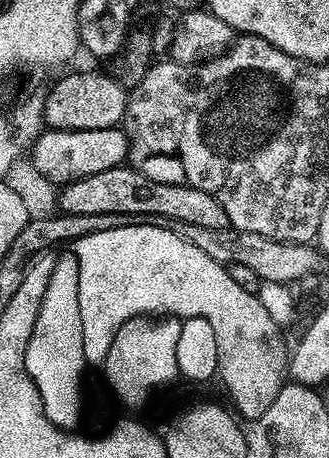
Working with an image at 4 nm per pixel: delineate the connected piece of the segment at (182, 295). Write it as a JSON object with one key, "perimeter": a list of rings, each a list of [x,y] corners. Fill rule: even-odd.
{"perimeter":[[[130,224],[72,240],[69,247],[60,249],[58,254],[71,256],[71,260],[75,260],[75,276],[79,276],[79,280],[75,280],[75,289],[84,356],[88,365],[99,366],[104,363],[114,335],[129,318],[146,317],[148,314],[159,318],[200,316],[215,324],[219,359],[217,376],[219,380],[223,379],[228,394],[235,399],[234,411],[244,421],[250,422],[261,418],[261,414],[273,406],[273,398],[277,398],[279,389],[285,383],[289,359],[289,344],[283,341],[279,333],[282,332],[281,326],[273,322],[269,314],[265,314],[265,306],[261,306],[256,293],[241,290],[241,286],[229,278],[226,267],[209,258],[209,254],[197,250],[193,242],[185,242],[185,238],[177,238],[173,230],[156,224]]]}

